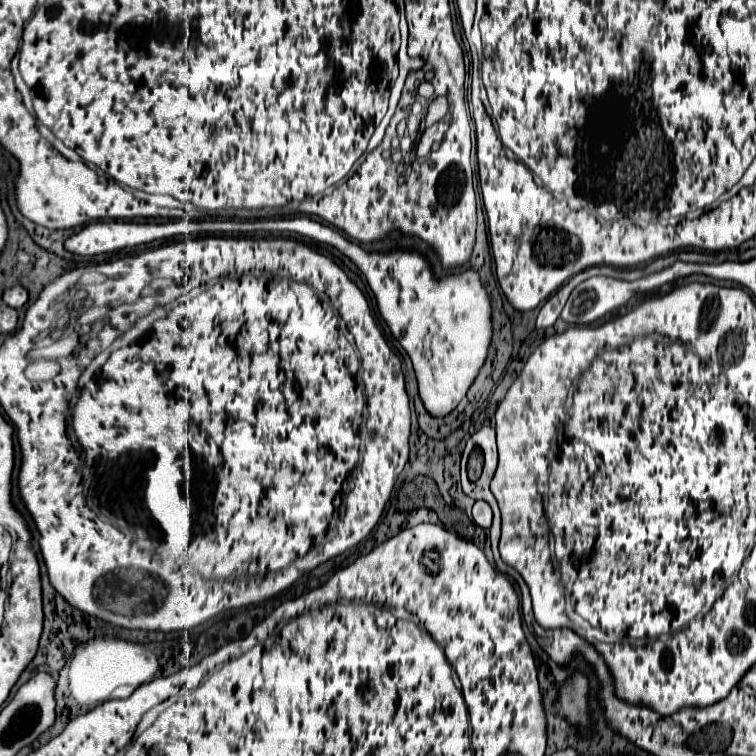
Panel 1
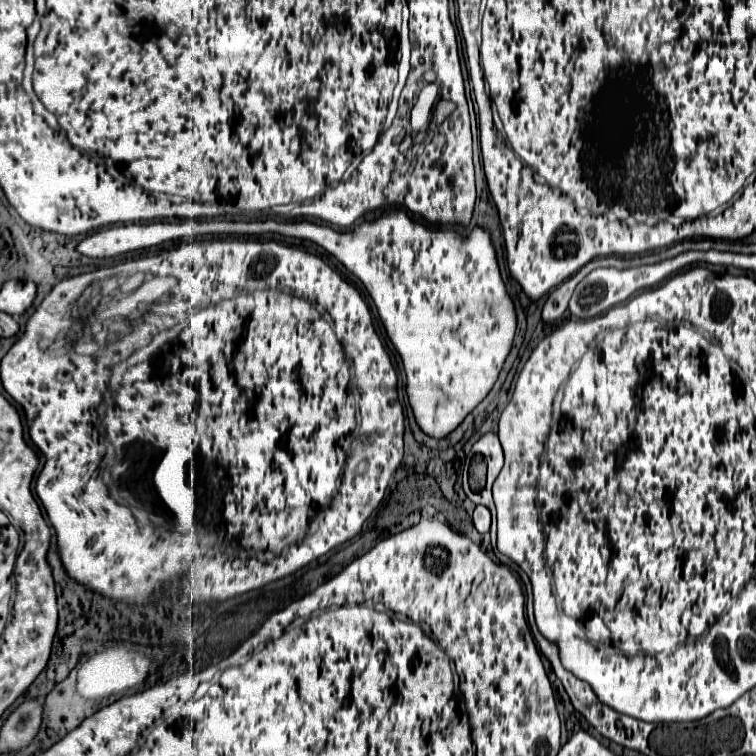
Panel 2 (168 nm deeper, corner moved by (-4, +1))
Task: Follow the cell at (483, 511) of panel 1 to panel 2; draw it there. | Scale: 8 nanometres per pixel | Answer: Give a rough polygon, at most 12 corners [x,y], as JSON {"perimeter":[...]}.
{"perimeter":[[485,505],[475,507],[473,523],[479,533],[491,527],[491,513]]}

